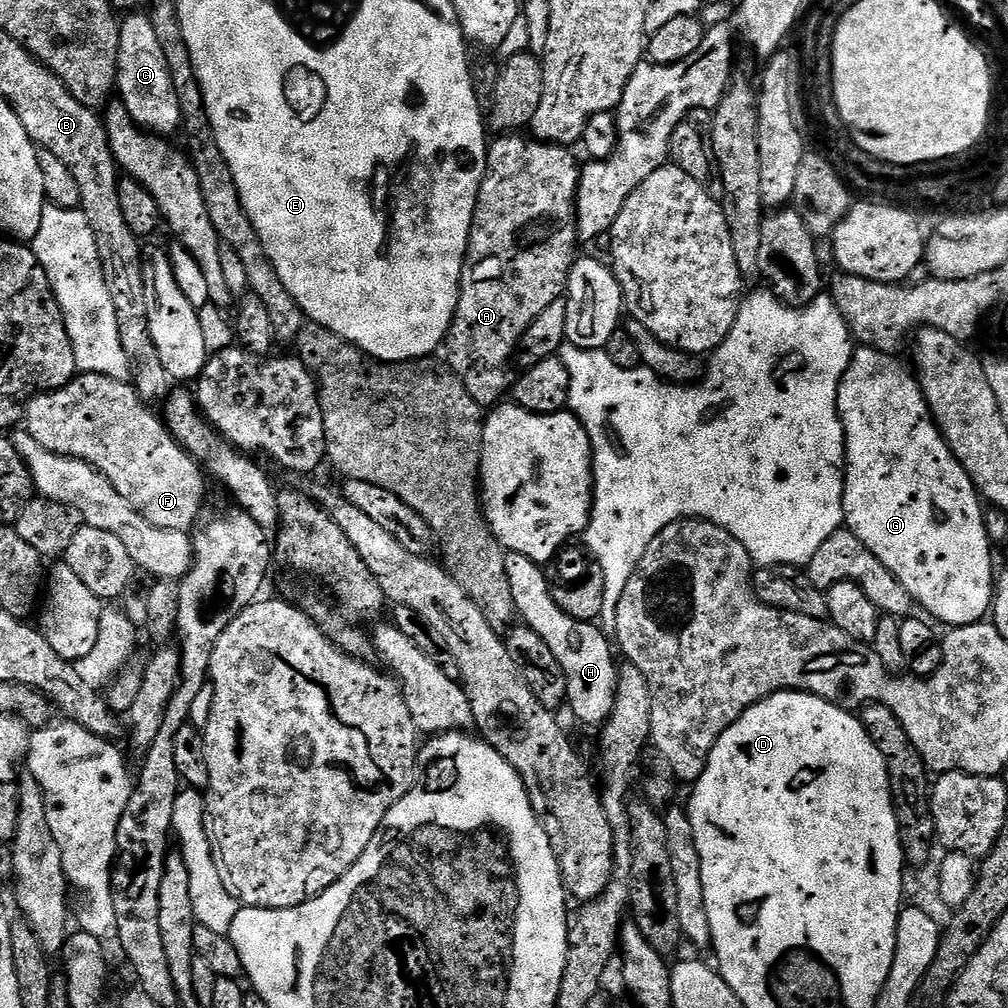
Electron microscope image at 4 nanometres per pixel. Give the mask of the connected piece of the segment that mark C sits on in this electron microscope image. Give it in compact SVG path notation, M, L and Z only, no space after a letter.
M147 11L130 12L120 20L117 66L118 98L132 115L132 120L161 138L175 137L175 132L179 133L182 128L178 94L174 94L174 78L170 78L170 65L166 62L162 41L158 38L152 17Z

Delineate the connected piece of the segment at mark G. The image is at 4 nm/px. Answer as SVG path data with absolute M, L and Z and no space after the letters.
M860 346L853 351L850 366L838 386L836 405L840 421L844 427L844 524L848 531L856 535L858 542L866 545L870 554L874 554L874 558L878 558L878 562L882 562L882 566L886 566L886 570L890 570L890 574L894 574L894 578L898 578L898 582L902 582L902 586L906 586L906 590L910 590L913 601L919 607L921 604L929 612L927 615L933 621L941 620L942 623L948 624L944 626L952 628L961 628L967 624L979 624L989 615L994 591L994 572L992 576L994 544L988 539L984 524L986 508L982 503L980 493L972 484L972 479L968 477L966 470L960 465L948 443L944 441L940 428L933 420L924 392L920 388L917 373L909 365L908 368L893 353L879 352L873 348Z

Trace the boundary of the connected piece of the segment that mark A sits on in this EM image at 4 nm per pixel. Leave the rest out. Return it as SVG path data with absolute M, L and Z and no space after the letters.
M500 134L488 145L488 165L478 190L468 253L460 279L460 301L446 341L446 363L458 378L462 378L462 386L470 390L470 398L485 410L509 395L514 383L511 364L514 364L520 339L526 334L530 322L534 322L550 302L565 295L568 275L578 256L576 195L581 161L576 161L571 147L546 144L543 140L525 136Z

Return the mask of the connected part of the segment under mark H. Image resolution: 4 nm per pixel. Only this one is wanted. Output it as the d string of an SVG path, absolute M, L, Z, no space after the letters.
M508 552L506 578L510 578L510 594L514 594L519 619L534 629L544 639L546 646L554 650L554 658L562 662L568 687L566 703L574 706L579 723L584 726L603 725L614 710L618 671L618 660L612 657L613 645L609 637L595 623L575 620L564 613L554 602L545 569L530 558L517 552Z

